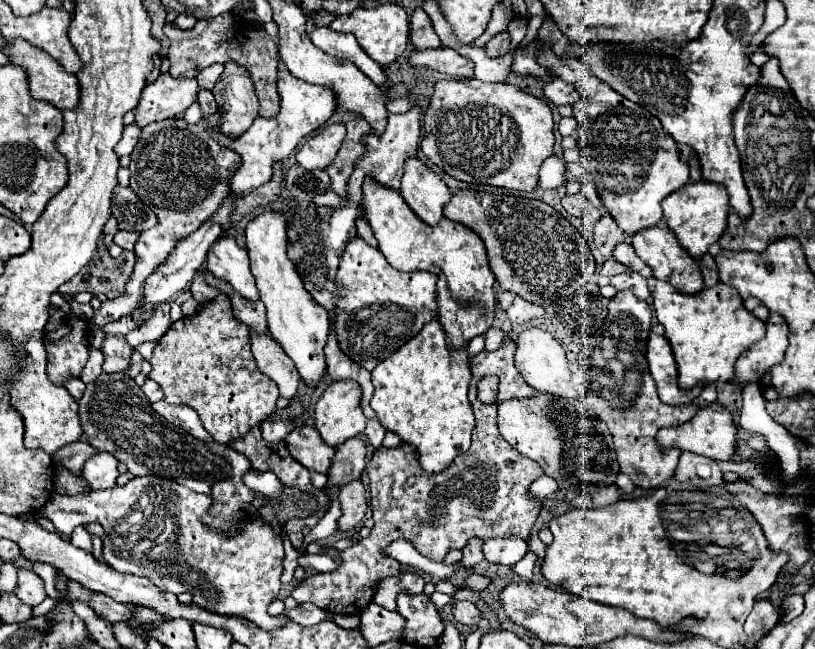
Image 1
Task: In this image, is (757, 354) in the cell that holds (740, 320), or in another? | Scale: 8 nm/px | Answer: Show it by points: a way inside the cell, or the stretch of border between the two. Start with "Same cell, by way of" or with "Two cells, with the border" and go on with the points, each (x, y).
Two cells, with the border (732, 381), (737, 358), (755, 342), (764, 338), (766, 321)

